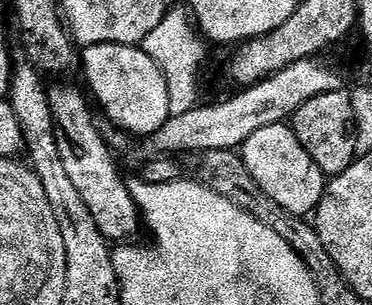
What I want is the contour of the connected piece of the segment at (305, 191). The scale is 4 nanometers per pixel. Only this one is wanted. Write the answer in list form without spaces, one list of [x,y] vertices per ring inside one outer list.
[[[275,123],[258,129],[244,142],[242,154],[246,169],[250,169],[250,177],[254,177],[254,181],[258,181],[263,191],[278,201],[282,209],[305,217],[315,212],[324,196],[326,176],[318,165],[314,165],[310,153],[302,149],[302,141],[298,141],[288,123]]]

